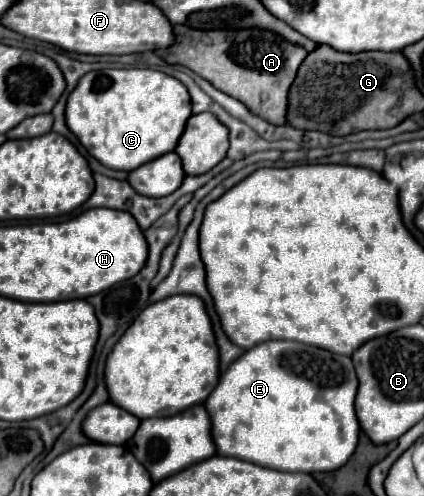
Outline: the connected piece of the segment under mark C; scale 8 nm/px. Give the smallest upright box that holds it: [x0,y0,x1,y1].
[67,69,191,171]

